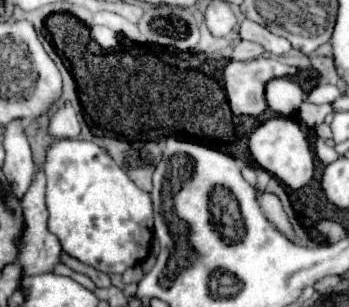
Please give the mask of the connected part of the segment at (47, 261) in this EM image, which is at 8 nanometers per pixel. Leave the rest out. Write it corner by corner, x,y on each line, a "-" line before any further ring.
38,169
28,191
24,193
22,197
22,209
24,209
24,223
26,223
26,229
24,229
24,237
20,241
20,255
18,255
18,263
22,265
24,269
24,275
40,275
40,273
50,273
52,267
60,261
60,253
62,253
62,247
60,247
60,241
56,239
56,235
52,235
46,227
46,221
48,221
48,209
46,209
46,203
44,203
44,197
46,197
46,177
44,177
44,169

